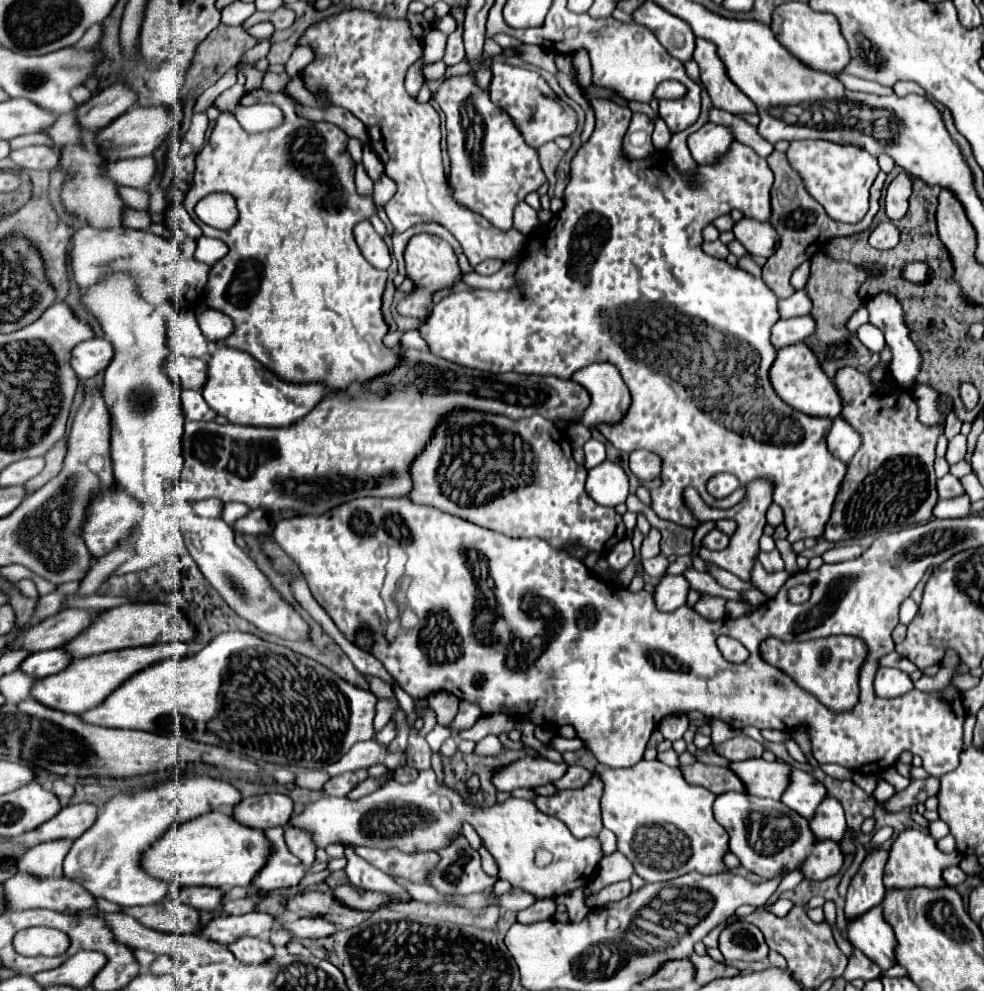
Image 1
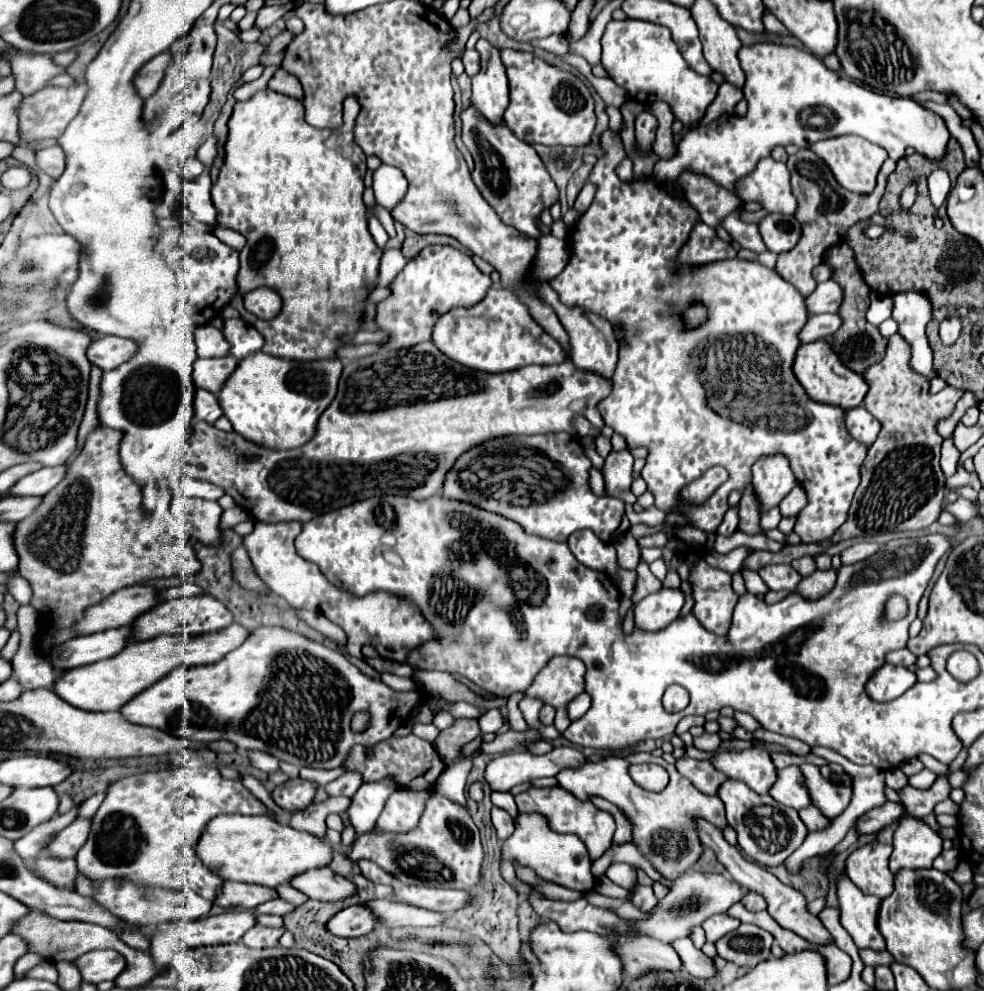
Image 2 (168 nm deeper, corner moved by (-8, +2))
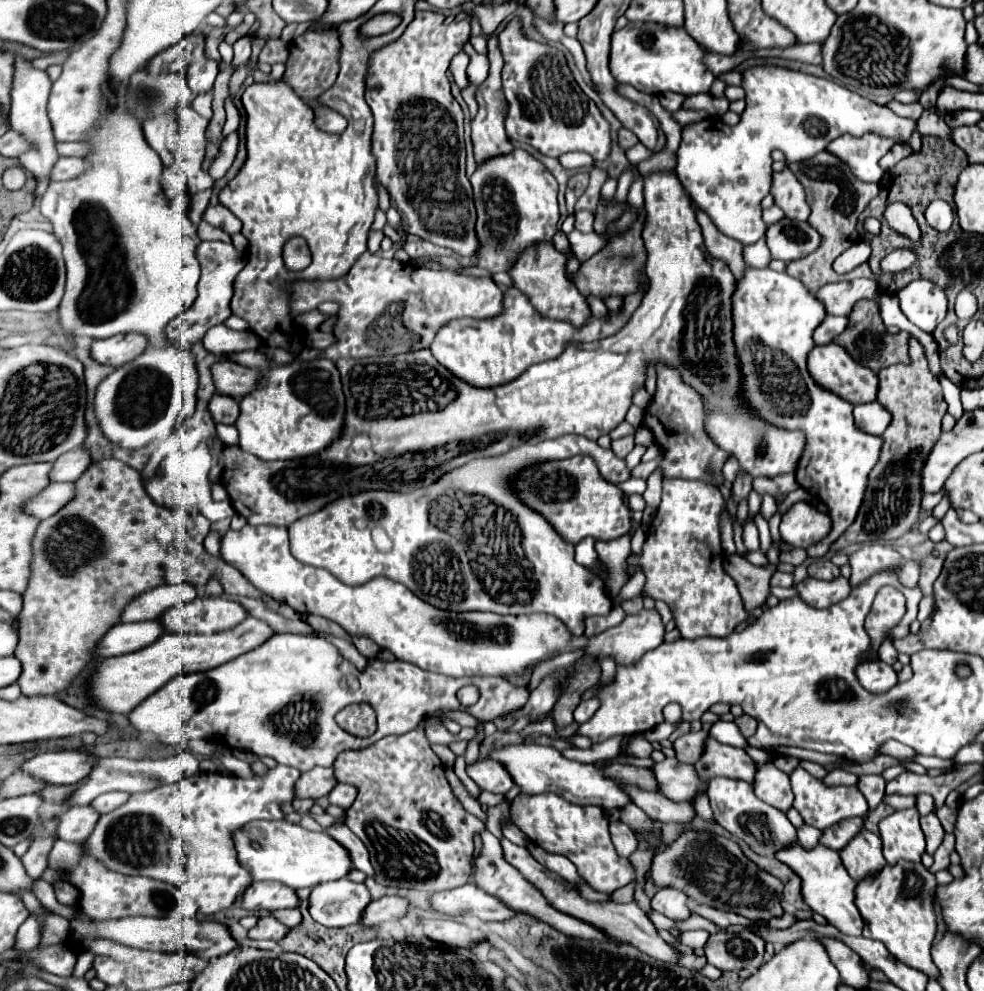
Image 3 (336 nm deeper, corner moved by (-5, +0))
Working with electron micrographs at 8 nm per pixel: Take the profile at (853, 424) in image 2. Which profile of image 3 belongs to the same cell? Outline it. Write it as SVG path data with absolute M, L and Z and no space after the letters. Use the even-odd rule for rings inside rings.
M879 402L855 406L853 416L855 416L855 424L859 430L867 434L875 434L875 436L881 436L891 422L891 414Z

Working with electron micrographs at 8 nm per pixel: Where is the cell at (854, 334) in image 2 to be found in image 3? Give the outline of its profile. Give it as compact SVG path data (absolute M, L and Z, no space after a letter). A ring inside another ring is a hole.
M875 300L857 302L857 306L853 308L849 316L847 330L839 338L835 338L835 342L843 346L859 364L869 366L873 372L879 372L881 368L891 366L891 364L907 364L909 362L907 340L909 340L907 332L897 332L897 334L887 332L879 314L879 304Z

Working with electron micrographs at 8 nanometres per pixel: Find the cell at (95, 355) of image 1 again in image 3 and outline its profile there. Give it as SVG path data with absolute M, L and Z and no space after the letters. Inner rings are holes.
M117 334L105 340L95 340L91 346L91 356L107 366L123 366L143 354L147 348L147 336L143 334Z

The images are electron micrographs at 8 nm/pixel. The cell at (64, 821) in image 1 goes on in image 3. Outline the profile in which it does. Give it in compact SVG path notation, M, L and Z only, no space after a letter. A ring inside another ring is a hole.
M107 792L107 794L101 794L99 798L95 798L91 802L91 806L99 812L99 814L107 814L111 810L115 810L117 806L123 806L123 802L127 802L129 794L127 792Z

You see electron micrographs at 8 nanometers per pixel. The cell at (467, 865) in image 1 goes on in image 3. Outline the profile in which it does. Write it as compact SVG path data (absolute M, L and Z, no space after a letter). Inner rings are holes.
M425 730L387 736L363 750L341 752L333 768L339 782L359 788L357 800L347 810L347 826L367 846L379 884L441 892L469 882L473 836L485 826L453 796Z

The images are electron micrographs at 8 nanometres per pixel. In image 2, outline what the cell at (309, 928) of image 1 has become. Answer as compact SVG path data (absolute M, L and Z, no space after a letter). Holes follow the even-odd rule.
M348 906L340 912L336 912L328 922L326 930L334 936L342 938L356 938L362 934L368 934L378 920L372 916L372 912L364 906Z

